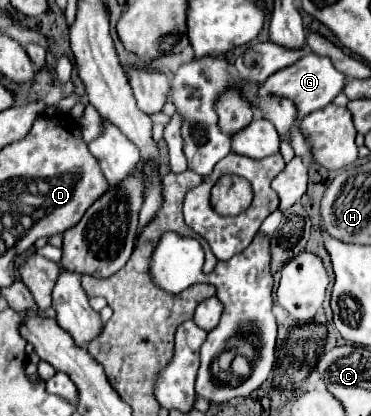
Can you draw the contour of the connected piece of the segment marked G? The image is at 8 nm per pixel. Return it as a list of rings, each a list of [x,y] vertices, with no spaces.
[[[314,52],[306,54],[304,58],[300,58],[296,64],[282,68],[278,72],[274,72],[260,88],[260,94],[278,94],[278,96],[286,96],[290,100],[294,100],[294,104],[298,106],[298,114],[304,118],[314,110],[326,108],[326,104],[330,104],[344,88],[346,84],[346,76],[342,76],[342,72],[338,72],[334,68],[334,64],[330,62],[330,58],[326,56],[318,56]]]

